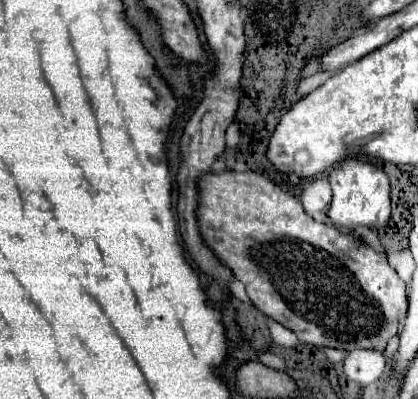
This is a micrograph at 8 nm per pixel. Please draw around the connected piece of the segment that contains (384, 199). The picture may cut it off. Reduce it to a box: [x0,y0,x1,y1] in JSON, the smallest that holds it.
[329,157,391,233]

